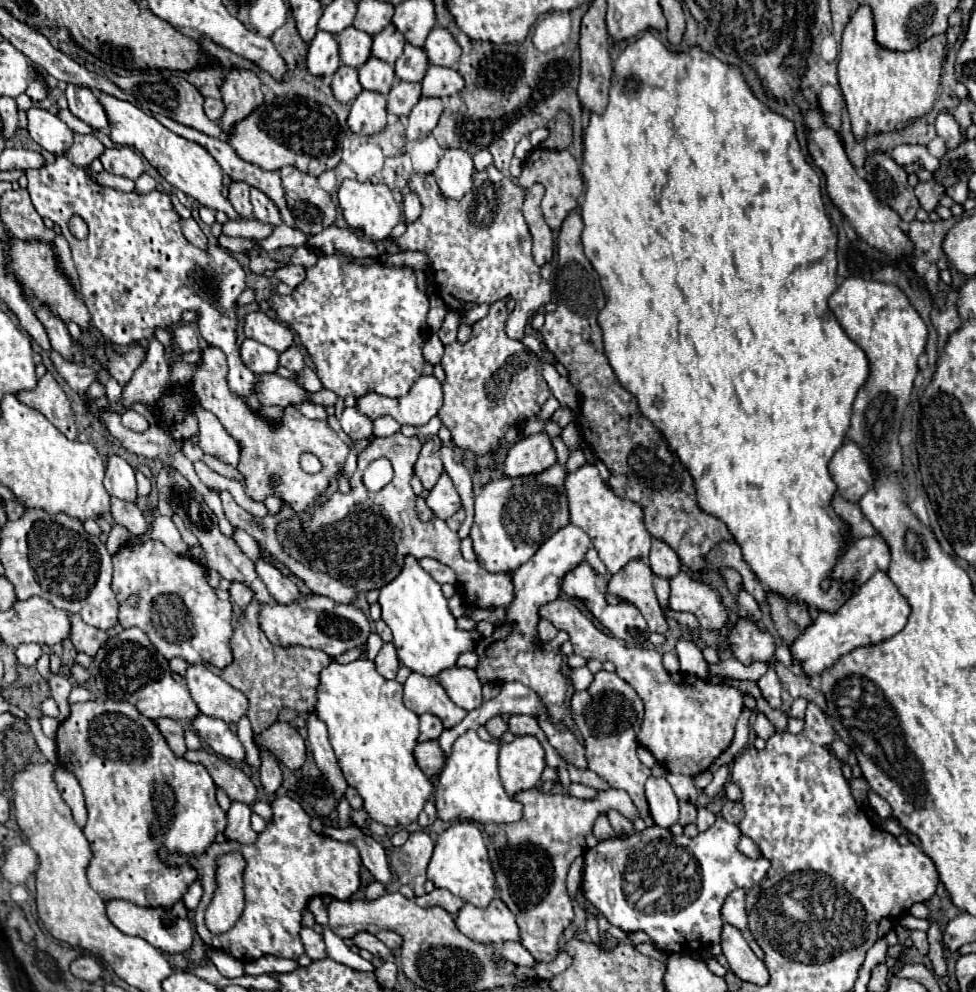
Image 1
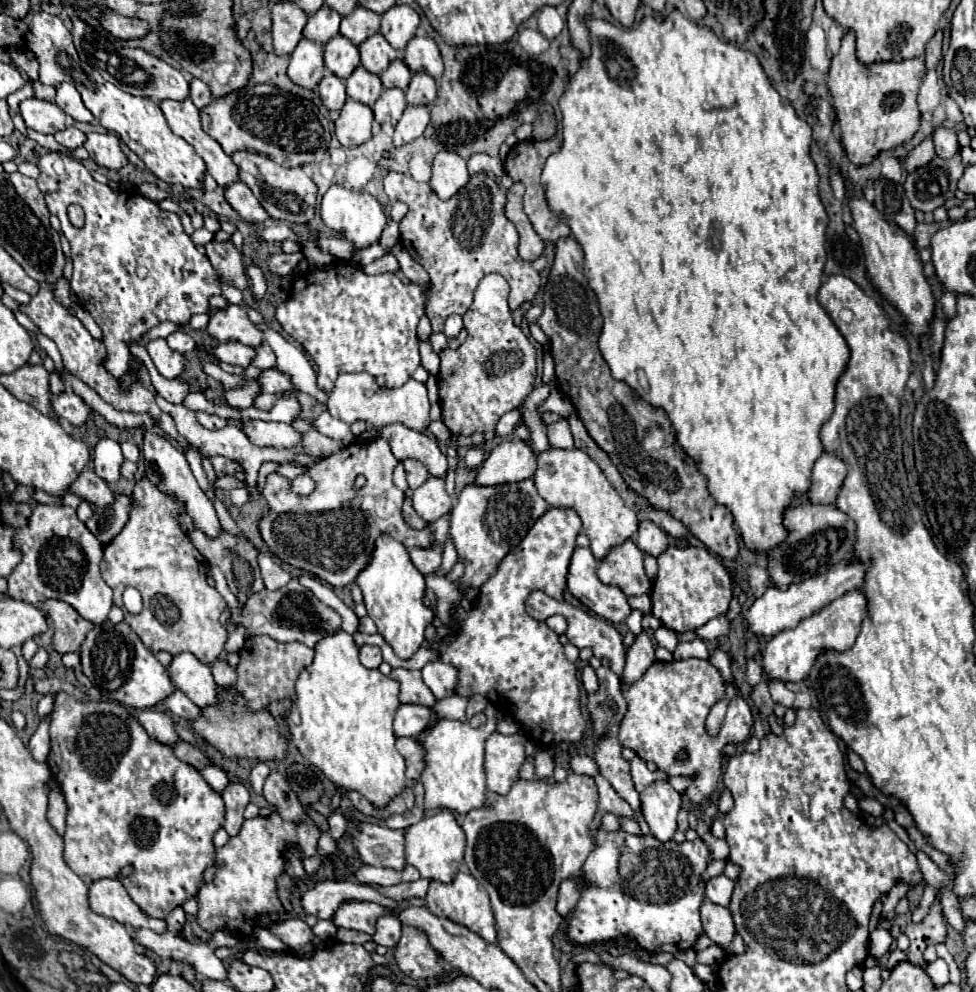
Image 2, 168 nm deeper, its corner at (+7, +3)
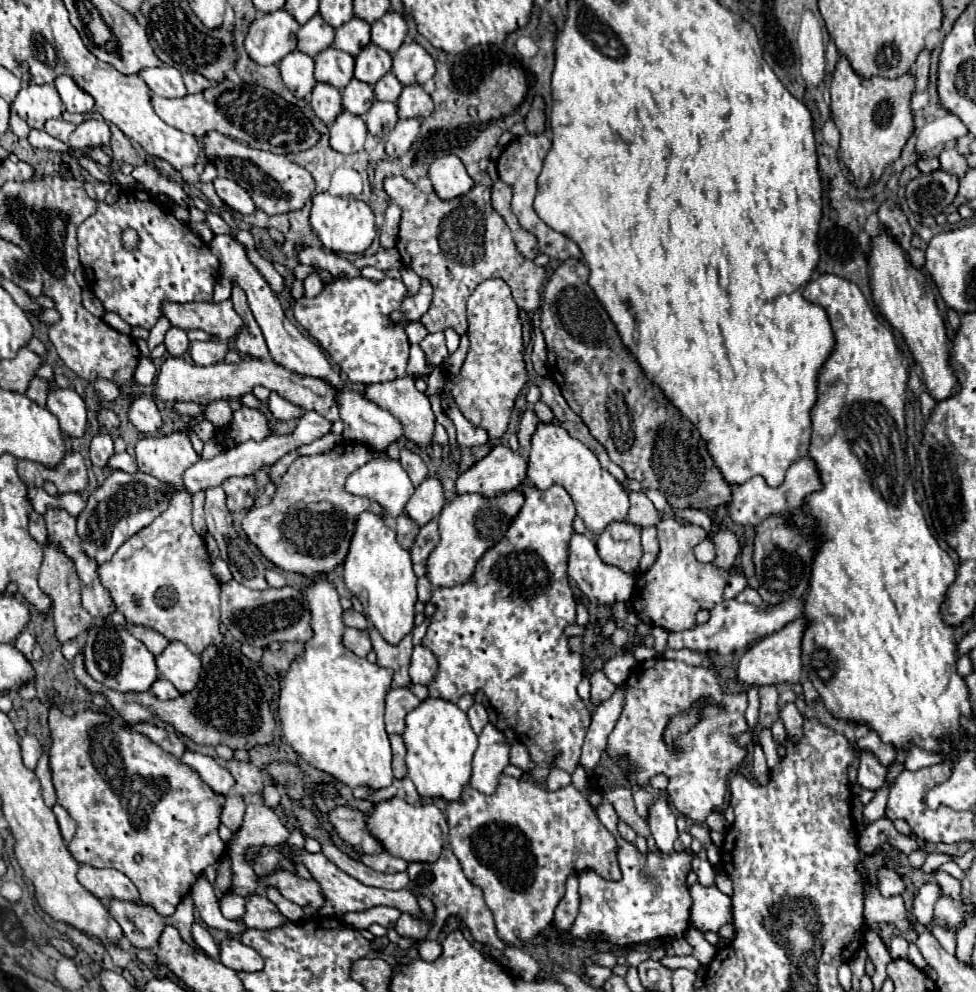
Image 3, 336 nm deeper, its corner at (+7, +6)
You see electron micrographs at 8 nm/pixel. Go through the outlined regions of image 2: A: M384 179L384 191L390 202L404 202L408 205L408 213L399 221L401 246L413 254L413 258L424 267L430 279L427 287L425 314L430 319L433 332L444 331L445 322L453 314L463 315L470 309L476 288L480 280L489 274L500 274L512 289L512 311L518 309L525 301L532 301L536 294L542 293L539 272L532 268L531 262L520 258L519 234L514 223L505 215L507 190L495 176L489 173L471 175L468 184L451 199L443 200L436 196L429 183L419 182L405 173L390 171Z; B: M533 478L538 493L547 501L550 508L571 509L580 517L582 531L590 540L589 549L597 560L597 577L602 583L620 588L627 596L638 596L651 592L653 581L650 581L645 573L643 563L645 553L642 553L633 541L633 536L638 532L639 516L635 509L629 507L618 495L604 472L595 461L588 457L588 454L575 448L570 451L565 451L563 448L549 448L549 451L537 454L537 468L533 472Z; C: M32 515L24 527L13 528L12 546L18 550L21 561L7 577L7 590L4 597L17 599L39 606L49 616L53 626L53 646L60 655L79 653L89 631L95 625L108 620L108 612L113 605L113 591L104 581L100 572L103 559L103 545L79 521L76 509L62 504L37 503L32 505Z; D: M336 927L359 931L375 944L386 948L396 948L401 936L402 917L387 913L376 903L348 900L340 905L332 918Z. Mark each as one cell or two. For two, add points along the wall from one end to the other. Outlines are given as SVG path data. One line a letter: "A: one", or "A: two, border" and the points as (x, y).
A: one
B: two, border (632, 538), (630, 537), (618, 546), (614, 546), (597, 562)
C: two, border (39, 606), (49, 598), (64, 600), (94, 626)
D: two, border (386, 913), (375, 922), (375, 931), (371, 938)

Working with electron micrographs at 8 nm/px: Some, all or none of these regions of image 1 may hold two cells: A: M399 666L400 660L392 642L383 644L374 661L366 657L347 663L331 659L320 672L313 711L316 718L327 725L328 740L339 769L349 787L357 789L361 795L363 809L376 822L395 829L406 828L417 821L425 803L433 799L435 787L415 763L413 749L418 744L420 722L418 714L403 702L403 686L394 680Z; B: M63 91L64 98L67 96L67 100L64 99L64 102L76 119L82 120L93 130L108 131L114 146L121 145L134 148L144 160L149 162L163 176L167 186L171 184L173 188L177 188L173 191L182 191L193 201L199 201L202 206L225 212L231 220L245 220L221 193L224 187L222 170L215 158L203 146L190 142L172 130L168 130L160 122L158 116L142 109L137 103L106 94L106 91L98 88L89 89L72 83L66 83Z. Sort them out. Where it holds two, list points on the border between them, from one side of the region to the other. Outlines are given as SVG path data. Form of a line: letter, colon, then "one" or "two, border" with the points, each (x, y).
A: two, border (374, 661), (375, 668), (384, 677), (393, 679)
B: two, border (92, 89), (106, 115), (108, 130)

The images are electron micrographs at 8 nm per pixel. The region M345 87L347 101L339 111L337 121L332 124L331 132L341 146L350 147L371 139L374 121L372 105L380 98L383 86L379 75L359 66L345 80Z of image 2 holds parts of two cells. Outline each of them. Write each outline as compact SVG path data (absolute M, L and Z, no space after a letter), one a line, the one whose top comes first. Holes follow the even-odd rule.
M364 67L354 69L350 77L345 80L347 98L356 102L365 103L372 108L374 102L380 98L383 86L379 75L375 75Z
M347 98L339 112L340 116L332 124L331 132L335 134L341 146L357 146L371 139L374 121L371 107Z

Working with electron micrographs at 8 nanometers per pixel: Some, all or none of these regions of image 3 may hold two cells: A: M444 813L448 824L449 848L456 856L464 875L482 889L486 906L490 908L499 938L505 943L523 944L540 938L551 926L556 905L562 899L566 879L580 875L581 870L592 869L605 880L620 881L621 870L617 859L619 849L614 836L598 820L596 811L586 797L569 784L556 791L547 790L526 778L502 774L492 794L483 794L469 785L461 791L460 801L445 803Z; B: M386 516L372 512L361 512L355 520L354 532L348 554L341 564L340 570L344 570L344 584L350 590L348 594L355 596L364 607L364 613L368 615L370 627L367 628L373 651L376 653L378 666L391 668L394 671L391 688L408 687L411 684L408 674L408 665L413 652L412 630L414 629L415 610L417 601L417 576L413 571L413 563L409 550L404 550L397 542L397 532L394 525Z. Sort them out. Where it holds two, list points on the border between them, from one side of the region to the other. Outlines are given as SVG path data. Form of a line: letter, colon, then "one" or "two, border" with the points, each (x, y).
A: one
B: two, border (370, 626), (390, 643), (397, 643), (410, 633)

